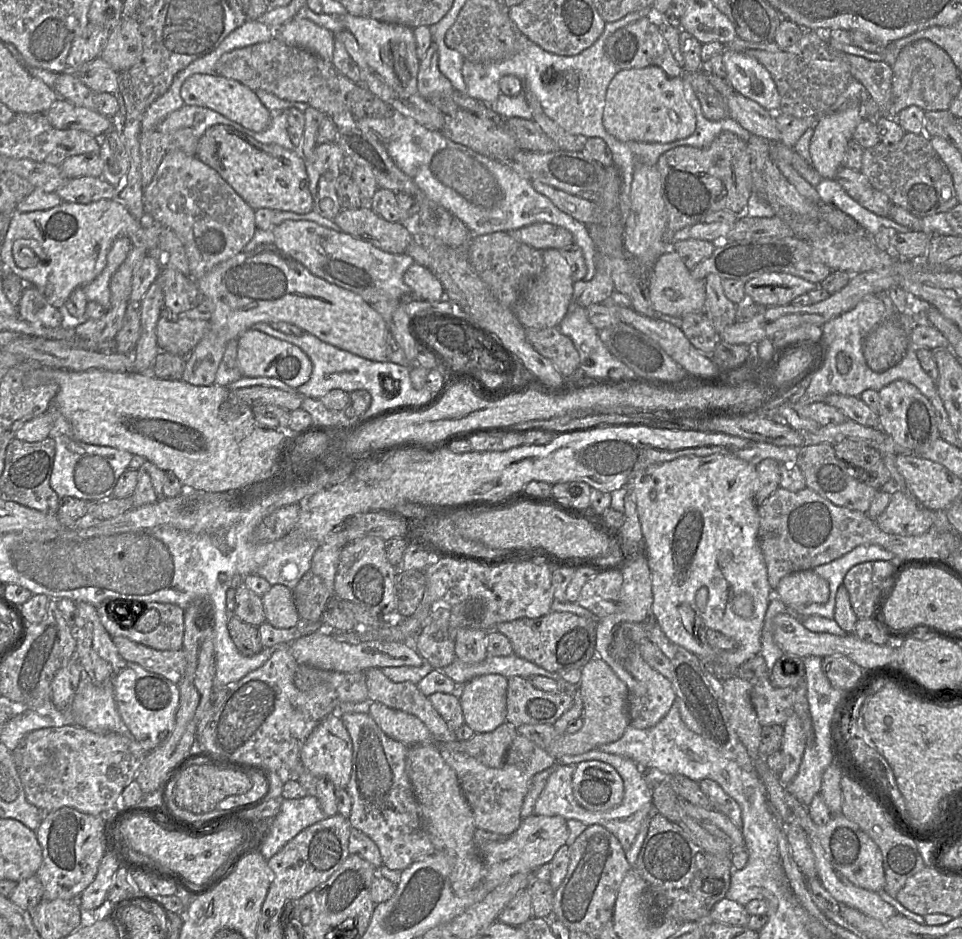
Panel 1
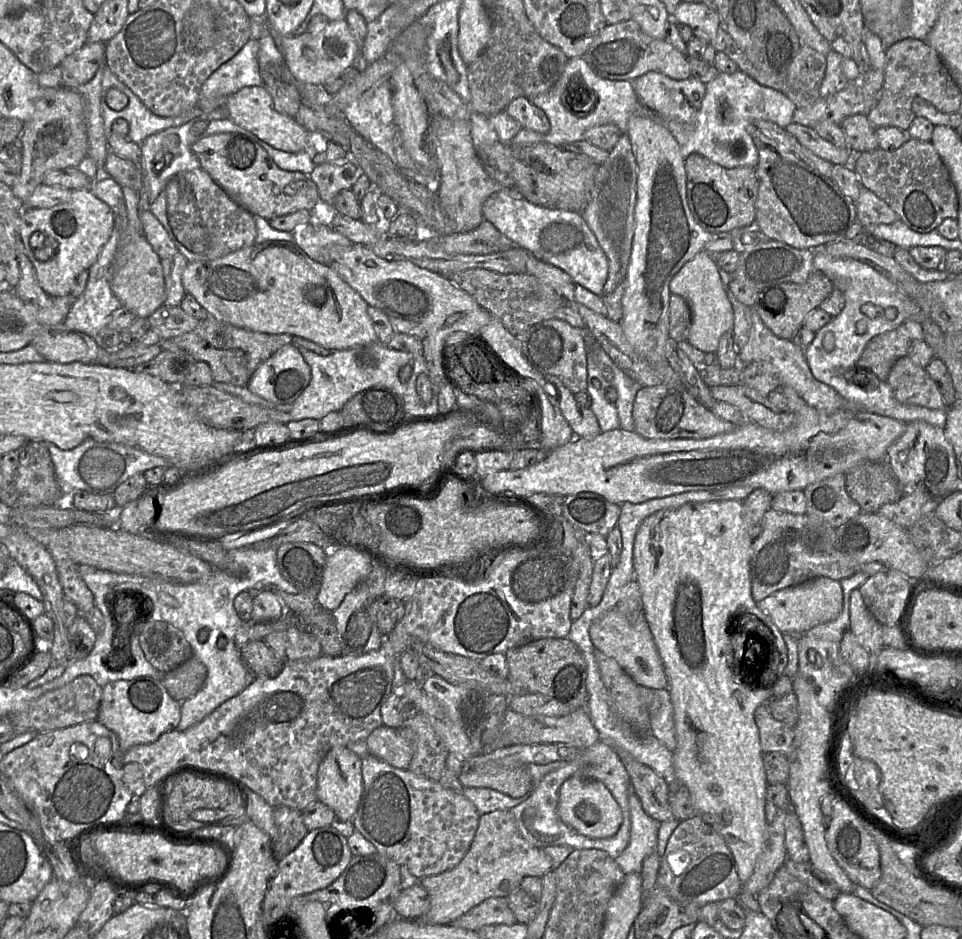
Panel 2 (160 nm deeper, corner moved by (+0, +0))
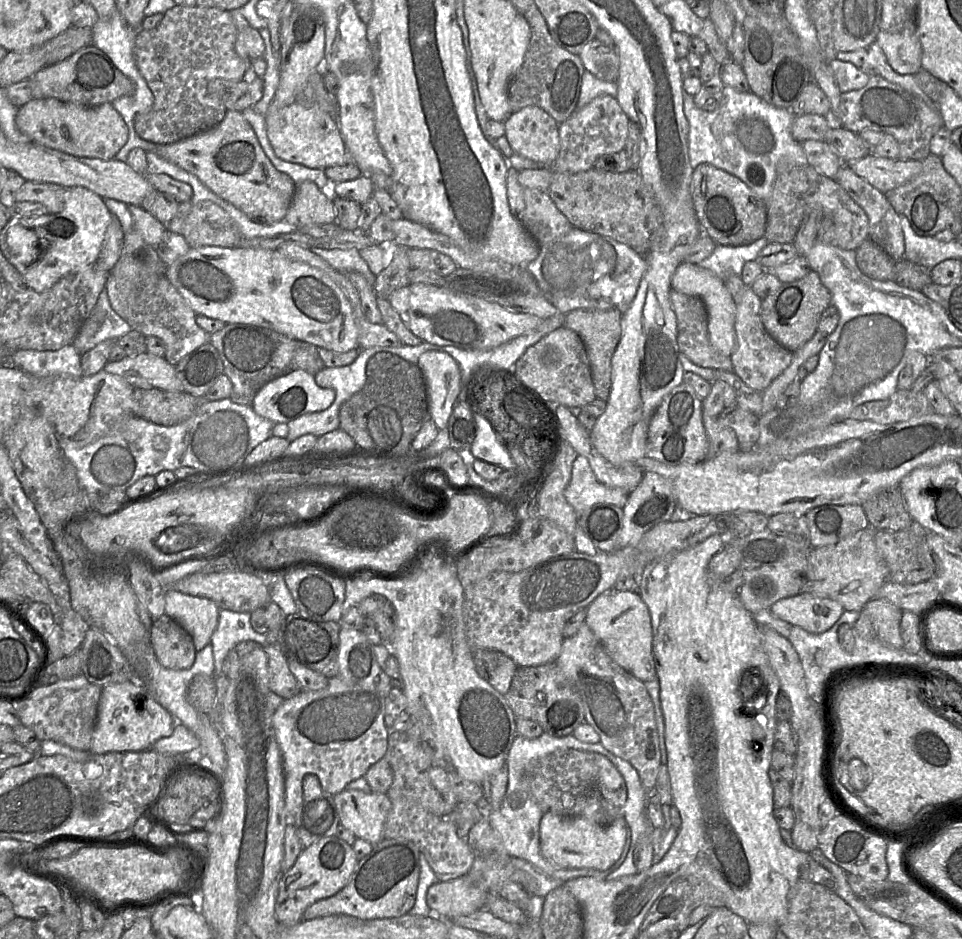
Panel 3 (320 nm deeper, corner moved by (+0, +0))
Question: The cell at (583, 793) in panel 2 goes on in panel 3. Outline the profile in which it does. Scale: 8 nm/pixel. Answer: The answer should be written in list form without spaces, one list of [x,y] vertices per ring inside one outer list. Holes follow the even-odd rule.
[[[550,812],[543,814],[540,821],[540,852],[551,863],[562,868],[591,868],[611,870],[625,846],[627,824],[624,817],[607,825],[577,816],[564,817]]]

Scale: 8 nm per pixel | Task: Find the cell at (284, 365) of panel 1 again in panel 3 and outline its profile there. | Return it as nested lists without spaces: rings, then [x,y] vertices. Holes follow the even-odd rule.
[[[294,370],[264,385],[255,395],[252,407],[259,416],[274,424],[288,424],[303,415],[326,410],[334,398],[335,392],[319,387],[313,375],[304,370]]]

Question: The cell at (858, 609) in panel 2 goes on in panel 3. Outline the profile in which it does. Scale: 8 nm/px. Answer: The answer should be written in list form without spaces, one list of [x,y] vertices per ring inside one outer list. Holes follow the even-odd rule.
[[[873,597],[862,609],[871,619],[875,635],[885,644],[903,649],[900,624],[903,615],[898,607],[887,600]]]

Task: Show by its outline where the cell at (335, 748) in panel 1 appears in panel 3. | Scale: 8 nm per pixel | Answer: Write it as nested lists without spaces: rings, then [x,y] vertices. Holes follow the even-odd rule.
[[[347,788],[334,795],[333,801],[340,823],[356,838],[373,845],[384,839],[384,824],[392,806],[388,795]]]

